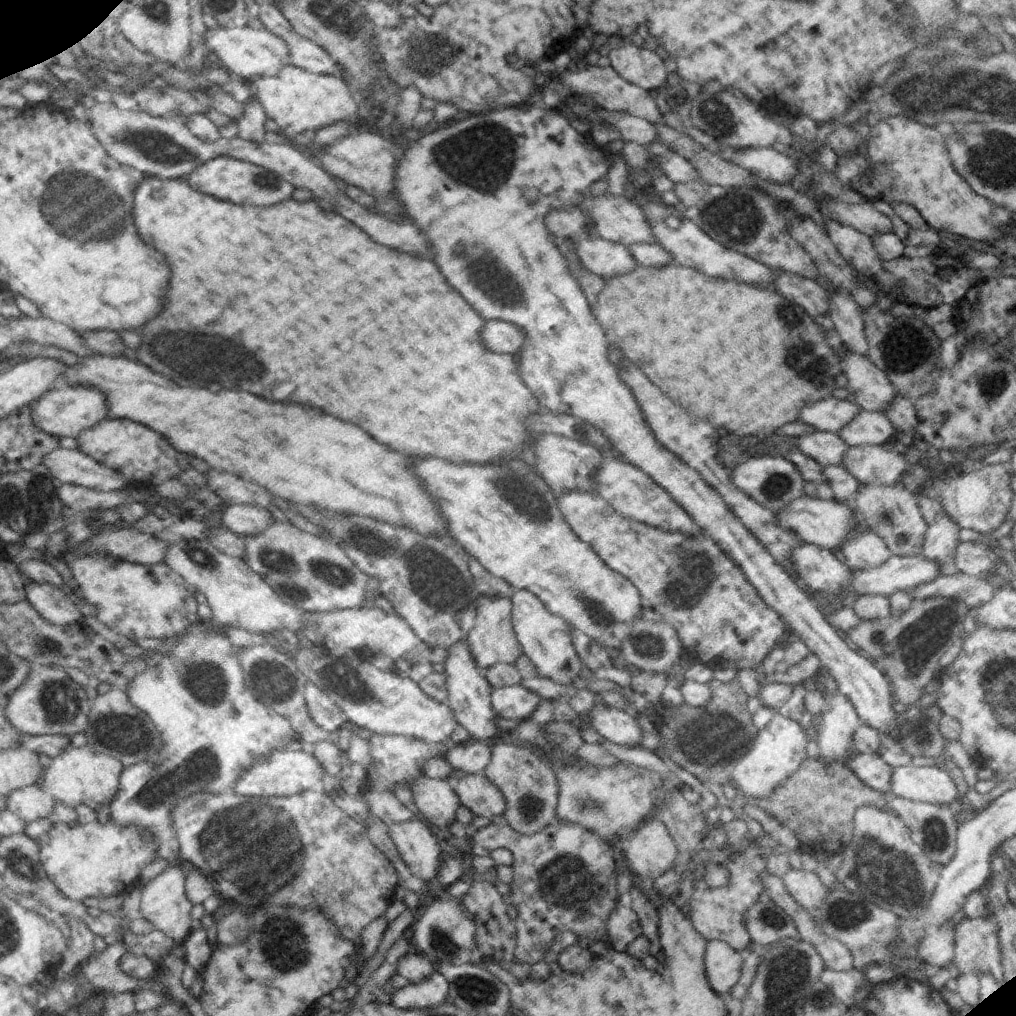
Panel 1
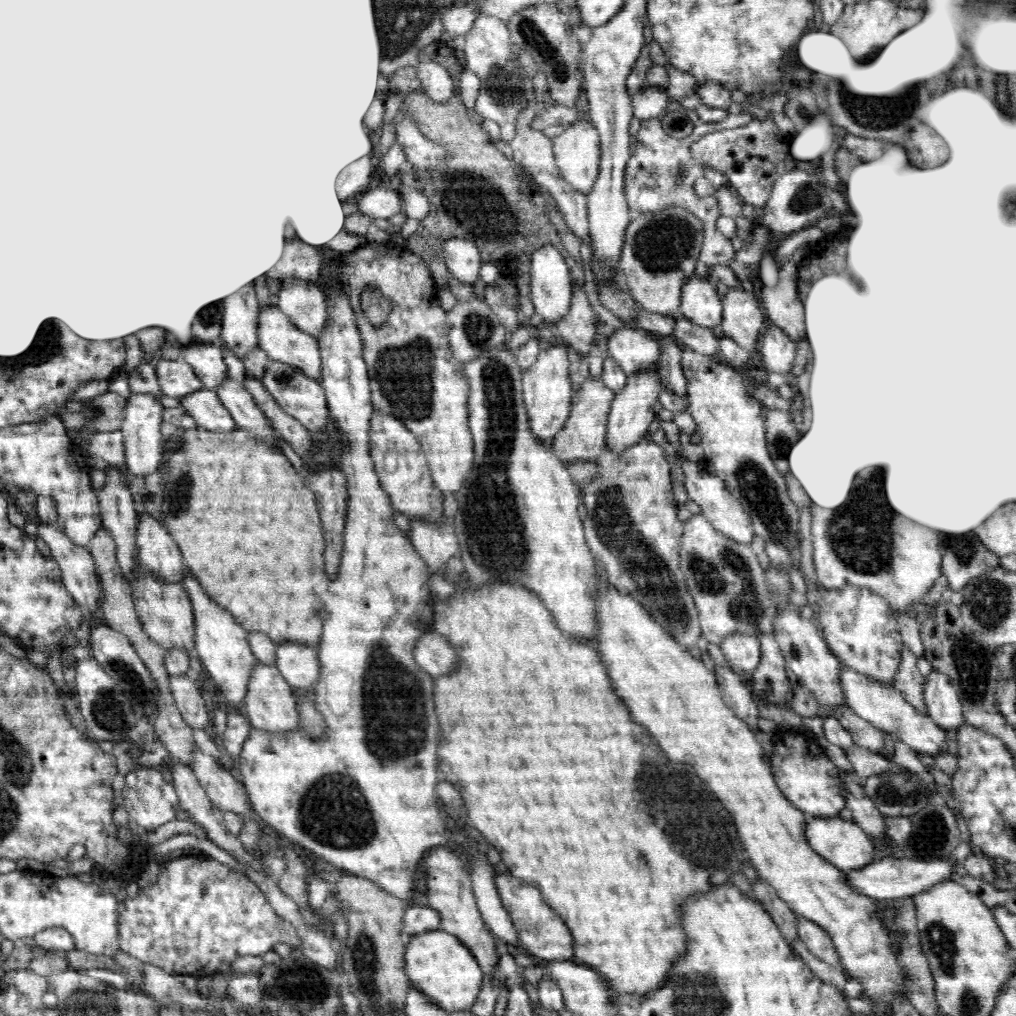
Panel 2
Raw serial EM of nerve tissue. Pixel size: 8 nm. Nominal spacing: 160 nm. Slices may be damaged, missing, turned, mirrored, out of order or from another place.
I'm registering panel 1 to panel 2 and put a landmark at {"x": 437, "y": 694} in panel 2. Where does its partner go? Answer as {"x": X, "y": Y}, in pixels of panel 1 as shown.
{"x": 462, "y": 314}

